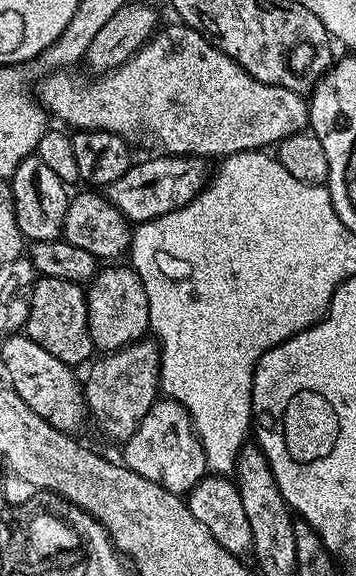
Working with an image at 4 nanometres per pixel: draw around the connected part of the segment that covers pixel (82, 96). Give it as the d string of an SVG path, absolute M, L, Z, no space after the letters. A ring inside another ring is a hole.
M180 22L172 23L167 25L166 28L164 25L160 31L150 36L148 42L130 60L123 62L120 66L111 69L107 73L97 74L90 78L88 75L85 75L85 77L80 76L77 72L73 72L77 70L70 70L68 67L63 67L42 75L39 80L39 85L41 84L41 92L39 88L39 99L42 108L45 109L46 113L52 119L54 116L55 119L62 120L65 124L70 124L70 126L65 126L73 130L80 130L82 128L86 128L87 130L107 130L108 132L114 132L126 138L133 138L133 135L142 128L161 147L158 149L162 153L170 156L200 156L202 158L217 156L216 158L224 158L236 152L256 152L258 150L268 149L270 147L268 144L277 146L289 136L304 133L309 128L309 105L306 97L302 93L293 92L290 88L284 88L278 84L268 84L267 82L256 80L247 70L243 70L243 66L239 66L239 62L235 62L230 56L223 54L223 50L215 47L196 28L189 28L186 24Z

